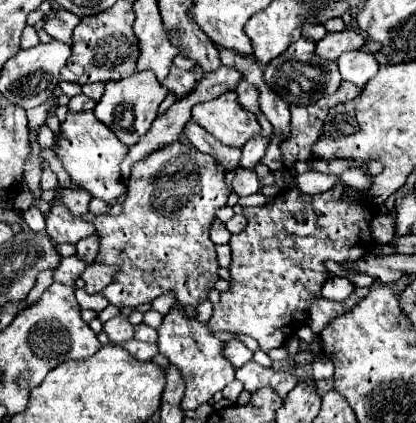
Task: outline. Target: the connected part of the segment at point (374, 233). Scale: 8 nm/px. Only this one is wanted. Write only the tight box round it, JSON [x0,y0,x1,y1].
[371,217,395,243]

